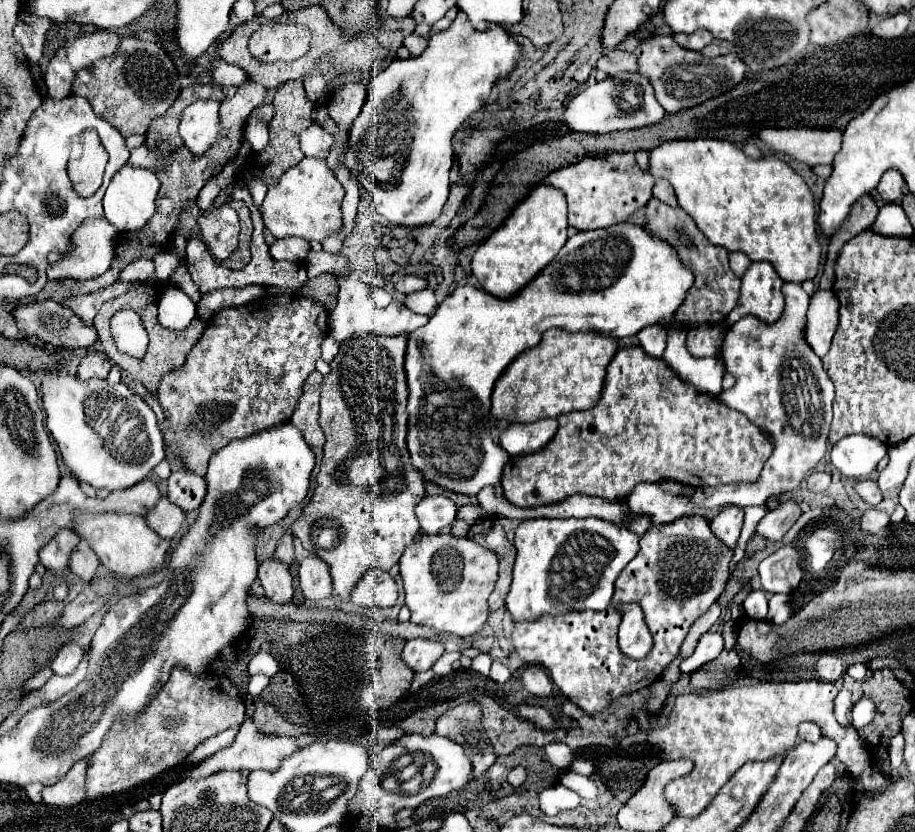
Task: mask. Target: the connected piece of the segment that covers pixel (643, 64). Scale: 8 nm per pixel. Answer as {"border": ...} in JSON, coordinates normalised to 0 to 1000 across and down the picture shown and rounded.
{"border":[[[714,42],[705,47],[692,64],[698,76],[698,88],[711,97],[716,107],[716,119],[729,136],[760,129],[773,119],[799,109],[816,88],[816,78],[812,78],[812,73],[808,73],[803,64],[781,71],[768,69],[762,61],[753,61],[740,54],[733,42]]]}

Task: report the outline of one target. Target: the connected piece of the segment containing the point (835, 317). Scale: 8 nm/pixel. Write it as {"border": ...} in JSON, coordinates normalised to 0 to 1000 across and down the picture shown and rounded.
{"border":[[[893,350],[886,357],[886,386],[882,388],[880,407],[895,429],[908,417],[908,407],[917,388],[917,362],[910,350]]]}

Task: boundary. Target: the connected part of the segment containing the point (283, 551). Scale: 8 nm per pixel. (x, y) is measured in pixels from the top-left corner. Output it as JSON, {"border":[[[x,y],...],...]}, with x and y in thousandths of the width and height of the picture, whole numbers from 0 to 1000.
{"border":[[[316,638],[309,641],[309,645],[307,645],[307,650],[305,650],[303,660],[301,660],[301,669],[305,674],[318,677],[322,672],[322,655],[320,655],[320,650],[322,650],[322,645]]]}

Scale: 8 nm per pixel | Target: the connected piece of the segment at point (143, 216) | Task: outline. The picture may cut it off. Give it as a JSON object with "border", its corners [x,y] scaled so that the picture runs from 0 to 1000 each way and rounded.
{"border":[[[140,196],[134,201],[137,201],[137,208],[133,208],[132,202],[125,210],[113,238],[115,263],[121,266],[121,270],[130,280],[154,275],[167,261],[167,256],[169,256],[169,234],[174,230],[174,215],[169,213],[169,208],[162,203],[143,201]]]}

